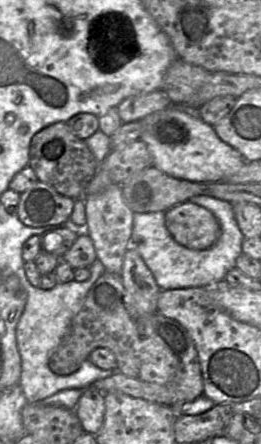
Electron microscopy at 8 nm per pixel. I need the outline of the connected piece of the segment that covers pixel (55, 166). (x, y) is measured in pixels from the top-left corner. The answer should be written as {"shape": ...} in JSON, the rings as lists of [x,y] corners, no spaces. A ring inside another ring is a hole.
{"shape":[[[67,122],[51,124],[37,132],[31,140],[29,166],[39,181],[54,187],[74,200],[83,199],[86,187],[100,168],[84,140],[72,133]]]}

